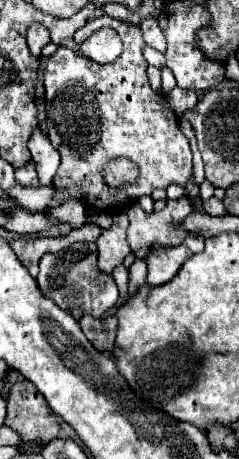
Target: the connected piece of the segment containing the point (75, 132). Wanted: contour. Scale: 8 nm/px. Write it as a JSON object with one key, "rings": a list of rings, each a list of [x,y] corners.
{"rings":[[[98,16],[94,20],[88,20],[76,34],[74,42],[84,42],[90,38],[92,32],[100,30],[102,26],[110,26],[118,32],[118,36],[124,42],[124,52],[120,58],[112,64],[96,64],[94,60],[88,60],[82,54],[74,54],[76,50],[70,48],[58,48],[46,64],[44,70],[44,86],[46,86],[46,130],[50,136],[50,142],[54,148],[58,148],[62,156],[62,164],[54,176],[54,186],[60,186],[62,192],[56,194],[54,202],[50,206],[56,206],[64,198],[84,198],[92,208],[104,210],[104,212],[118,212],[124,210],[126,204],[112,204],[112,188],[108,188],[102,180],[102,166],[116,156],[126,156],[132,162],[140,166],[140,178],[132,186],[120,188],[122,192],[128,194],[128,198],[136,200],[144,194],[152,194],[156,188],[168,188],[170,184],[180,184],[186,186],[188,178],[192,176],[192,152],[186,136],[178,128],[178,118],[170,110],[166,98],[162,98],[160,92],[154,92],[148,84],[146,68],[148,62],[142,56],[144,50],[144,40],[142,32],[138,26],[124,24],[120,20],[108,18],[108,16]]]}

